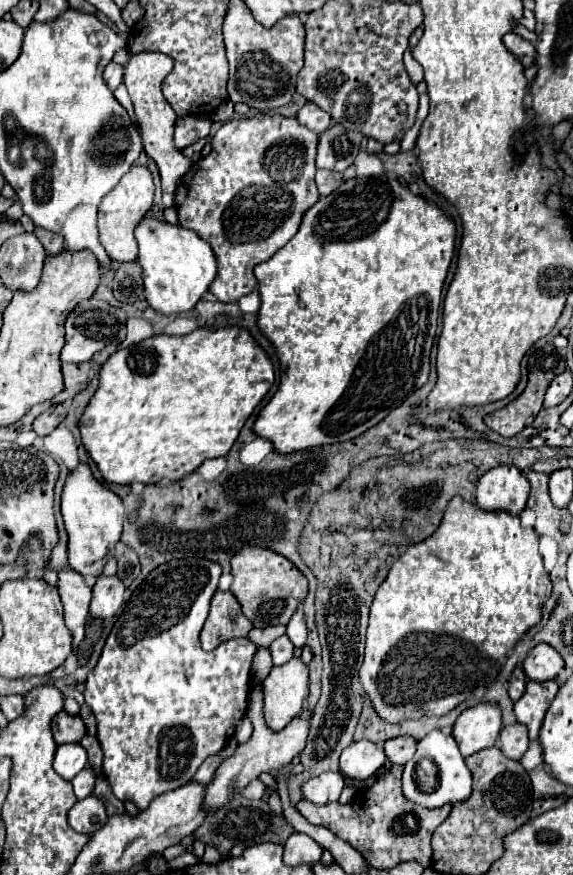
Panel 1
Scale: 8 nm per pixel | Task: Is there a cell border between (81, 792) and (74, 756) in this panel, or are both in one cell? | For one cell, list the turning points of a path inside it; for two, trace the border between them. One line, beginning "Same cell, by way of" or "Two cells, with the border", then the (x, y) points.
Two cells, with the border (70, 781), (72, 781), (88, 765)

